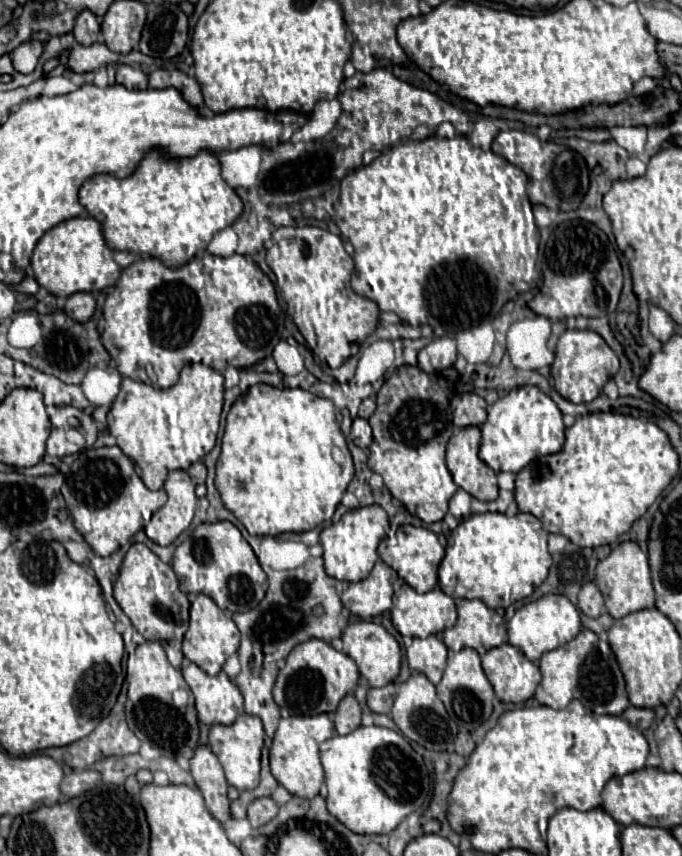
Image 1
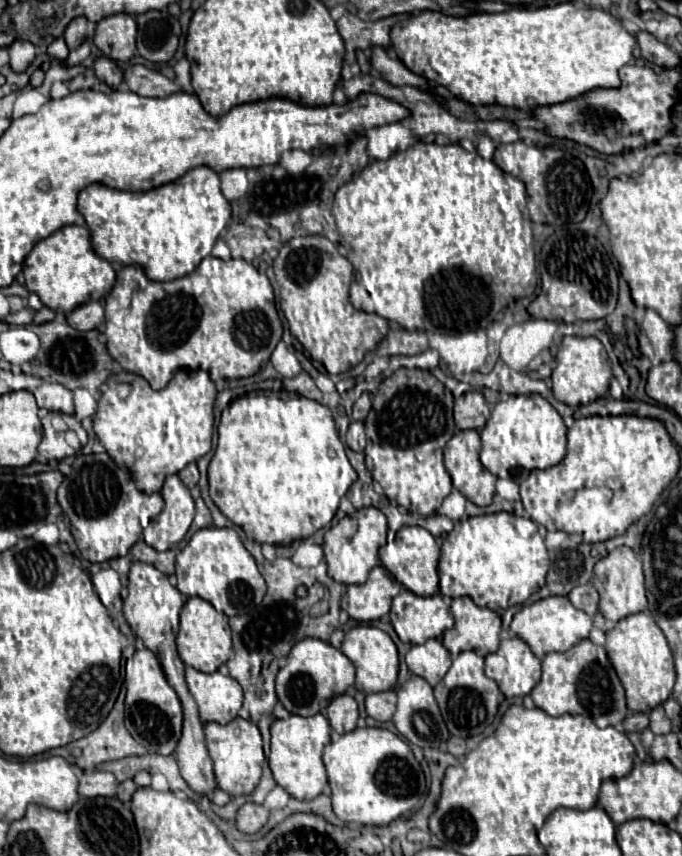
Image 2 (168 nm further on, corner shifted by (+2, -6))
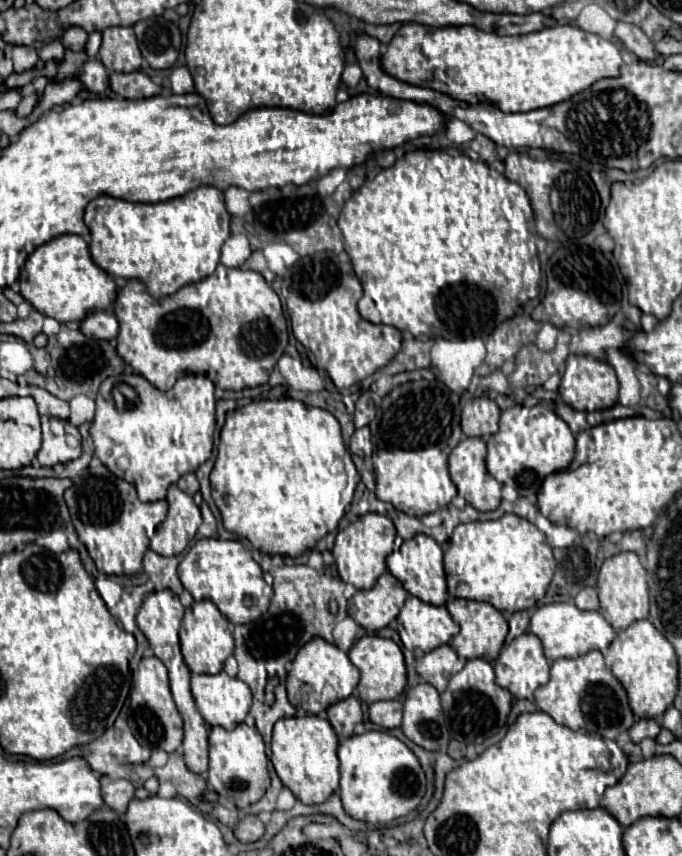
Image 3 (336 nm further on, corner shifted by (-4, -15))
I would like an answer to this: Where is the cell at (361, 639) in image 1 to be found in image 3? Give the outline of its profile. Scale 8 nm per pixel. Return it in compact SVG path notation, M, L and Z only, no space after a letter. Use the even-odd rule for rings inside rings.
M365 635L349 649L349 659L361 671L361 681L357 685L357 693L361 701L375 703L375 701L385 701L385 699L397 699L405 691L405 685L407 685L405 659L395 641L383 639L377 635Z

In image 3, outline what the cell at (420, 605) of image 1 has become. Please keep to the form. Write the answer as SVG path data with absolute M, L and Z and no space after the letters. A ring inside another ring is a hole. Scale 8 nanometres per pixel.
M409 595L397 617L396 631L404 649L431 651L449 643L459 627L443 605L429 605Z

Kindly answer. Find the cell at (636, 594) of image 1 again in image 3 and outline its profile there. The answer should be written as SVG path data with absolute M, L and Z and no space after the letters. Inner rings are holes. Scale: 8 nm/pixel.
M617 553L611 559L605 559L605 563L599 569L599 601L601 601L601 615L607 619L607 623L613 629L625 629L631 623L639 619L649 617L649 591L647 591L647 573L643 565L639 563L639 557L635 553Z

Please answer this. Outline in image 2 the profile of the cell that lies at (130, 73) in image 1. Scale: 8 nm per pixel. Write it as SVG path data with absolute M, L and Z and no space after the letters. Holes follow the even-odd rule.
M101 56L101 58L95 62L93 70L95 70L95 76L97 76L101 82L105 82L109 88L113 88L113 90L117 90L117 88L123 84L123 70L121 70L113 60L109 60L109 58L105 58L105 56Z

